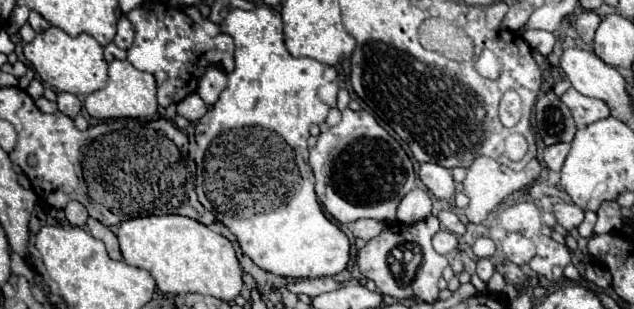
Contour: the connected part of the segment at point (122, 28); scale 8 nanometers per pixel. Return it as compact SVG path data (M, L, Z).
M122 16L118 22L118 32L116 32L114 44L122 50L128 50L132 46L132 42L134 42L134 28L132 28L130 20L126 16Z

